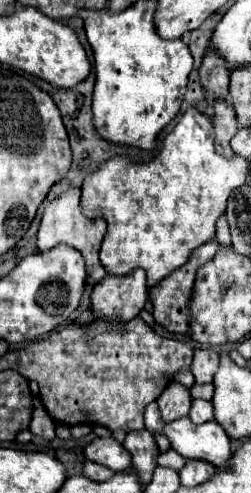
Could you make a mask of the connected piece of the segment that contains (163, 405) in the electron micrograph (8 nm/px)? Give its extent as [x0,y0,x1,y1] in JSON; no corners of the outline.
[158,381,192,421]

